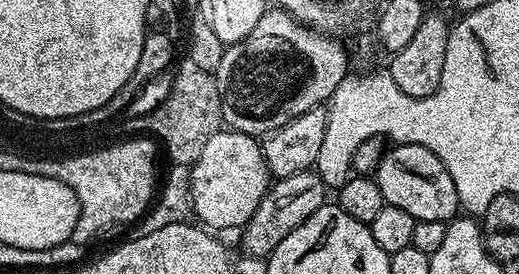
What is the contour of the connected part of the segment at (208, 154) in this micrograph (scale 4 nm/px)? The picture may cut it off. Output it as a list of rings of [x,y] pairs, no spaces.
[[[222,127],[208,139],[199,157],[189,166],[192,213],[207,230],[241,230],[256,215],[260,199],[272,184],[270,169],[262,154],[259,138]]]

